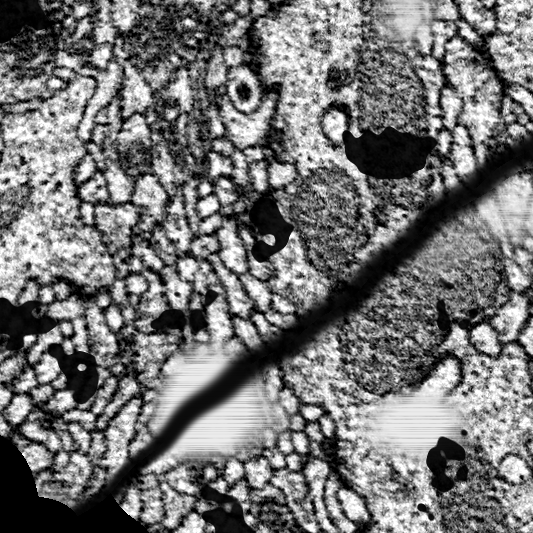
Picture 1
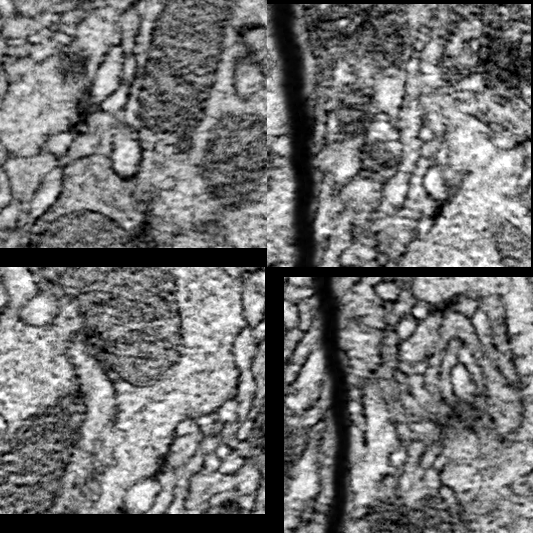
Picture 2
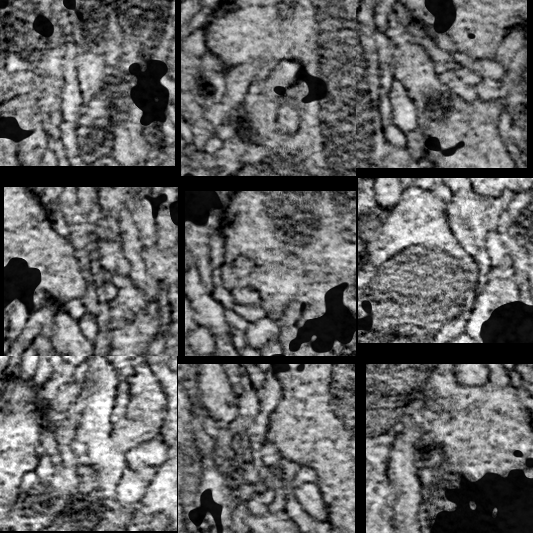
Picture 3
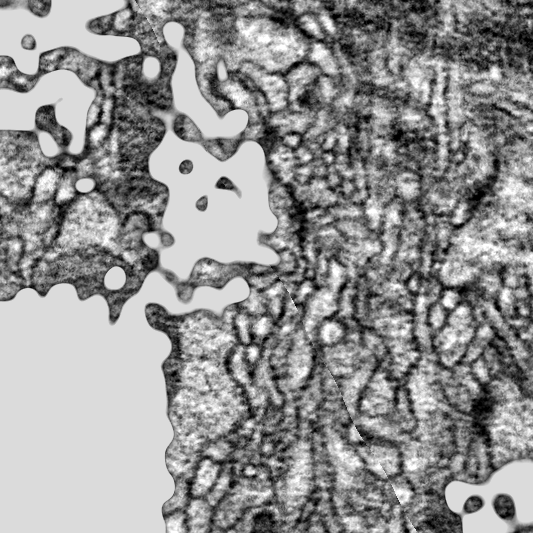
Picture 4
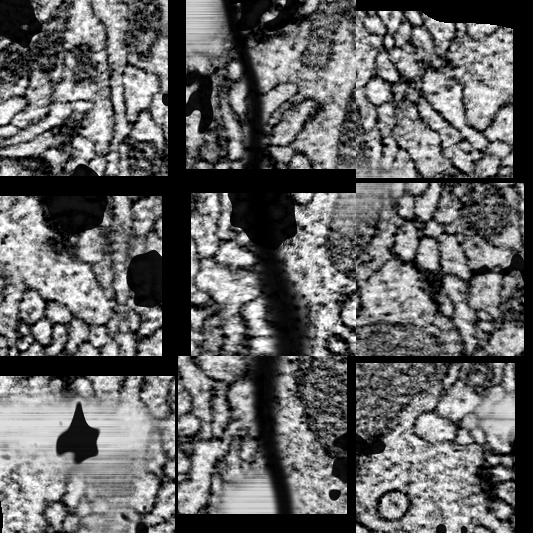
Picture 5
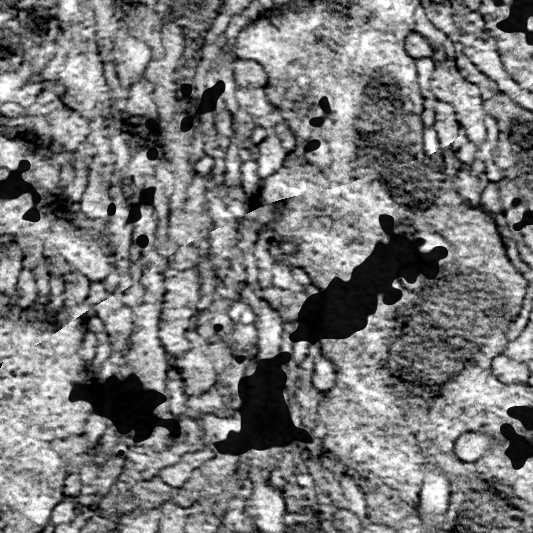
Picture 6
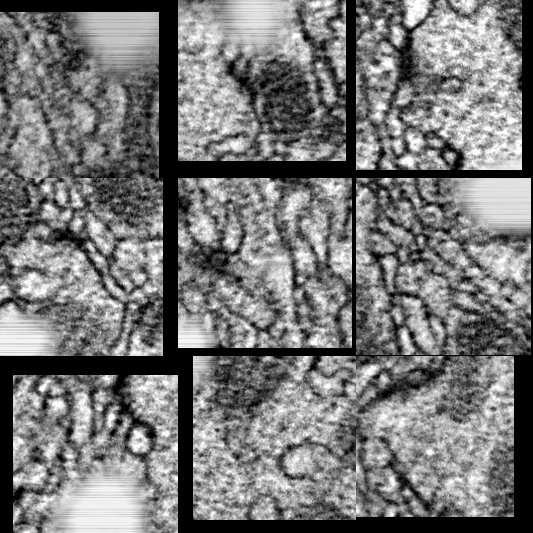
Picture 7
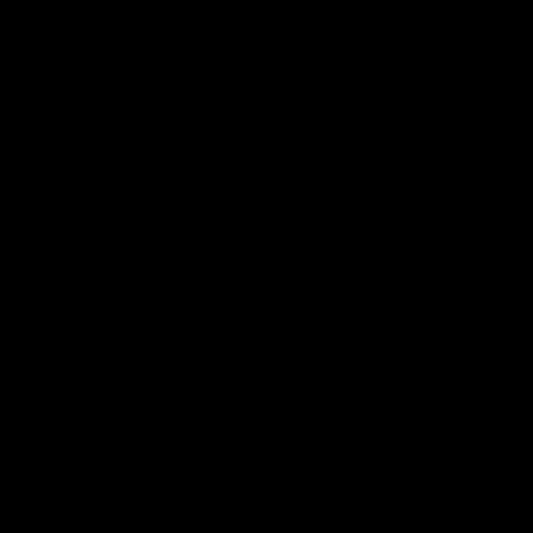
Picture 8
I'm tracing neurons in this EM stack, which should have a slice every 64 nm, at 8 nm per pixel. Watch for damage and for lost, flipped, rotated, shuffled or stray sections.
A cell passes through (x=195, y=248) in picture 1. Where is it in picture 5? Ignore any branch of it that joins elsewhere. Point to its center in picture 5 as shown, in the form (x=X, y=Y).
(x=231, y=253)

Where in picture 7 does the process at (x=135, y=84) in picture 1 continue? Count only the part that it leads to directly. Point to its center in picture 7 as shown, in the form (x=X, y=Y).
(x=83, y=122)

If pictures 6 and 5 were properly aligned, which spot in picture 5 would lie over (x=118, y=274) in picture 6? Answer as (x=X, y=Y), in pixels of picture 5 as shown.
(x=117, y=319)

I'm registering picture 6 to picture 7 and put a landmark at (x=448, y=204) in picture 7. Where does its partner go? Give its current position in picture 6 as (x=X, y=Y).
(x=490, y=15)

